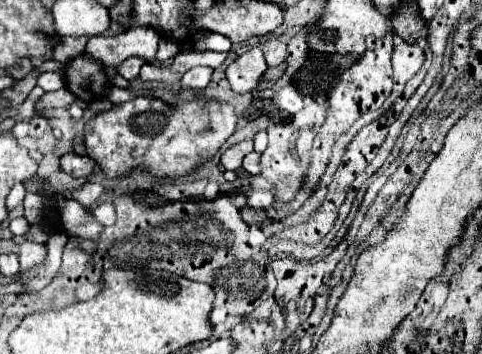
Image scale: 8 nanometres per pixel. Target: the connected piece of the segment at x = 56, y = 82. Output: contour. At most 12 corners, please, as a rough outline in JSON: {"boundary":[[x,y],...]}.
{"boundary":[[43,72],[37,86],[43,90],[63,88],[61,74]]}

